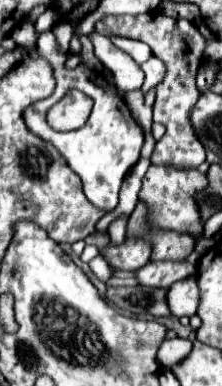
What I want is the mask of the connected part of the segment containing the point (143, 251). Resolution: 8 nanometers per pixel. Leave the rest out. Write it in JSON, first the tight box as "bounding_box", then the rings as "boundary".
{"bounding_box":[85,232,151,270],"boundary":[[[95,232],[87,236],[85,242],[95,244],[99,250],[103,250],[107,262],[119,270],[137,270],[149,262],[149,254],[151,254],[151,246],[143,240],[131,240],[131,242],[123,242],[121,246],[111,246],[107,236]]]}

